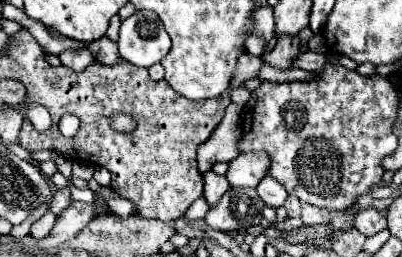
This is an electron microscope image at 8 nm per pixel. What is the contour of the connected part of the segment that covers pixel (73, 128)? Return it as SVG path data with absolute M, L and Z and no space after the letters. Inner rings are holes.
M65 114L61 117L58 126L65 137L73 137L79 130L80 120L72 114Z

